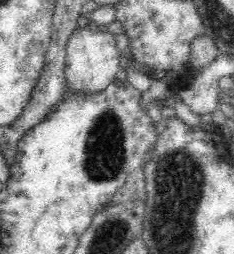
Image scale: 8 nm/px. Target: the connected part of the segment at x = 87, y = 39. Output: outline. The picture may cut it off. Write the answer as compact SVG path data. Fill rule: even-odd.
M99 25L97 30L85 26L75 28L75 32L69 36L66 46L65 77L67 87L71 87L77 93L95 95L116 80L120 71L120 62L123 60L122 53L117 48L116 35L109 31L109 25Z

